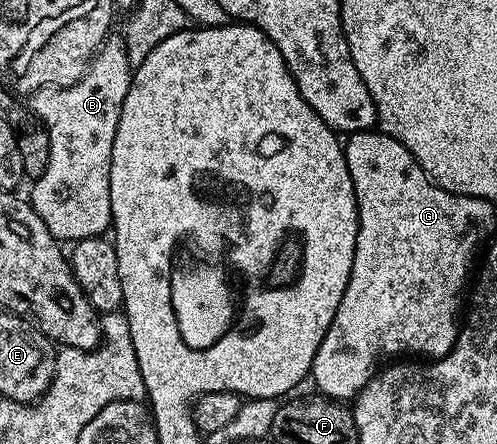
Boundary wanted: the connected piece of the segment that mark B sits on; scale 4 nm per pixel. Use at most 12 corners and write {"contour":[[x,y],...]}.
{"contour":[[123,35],[78,83],[31,93],[50,162],[31,205],[55,240],[112,228],[132,84]]}

